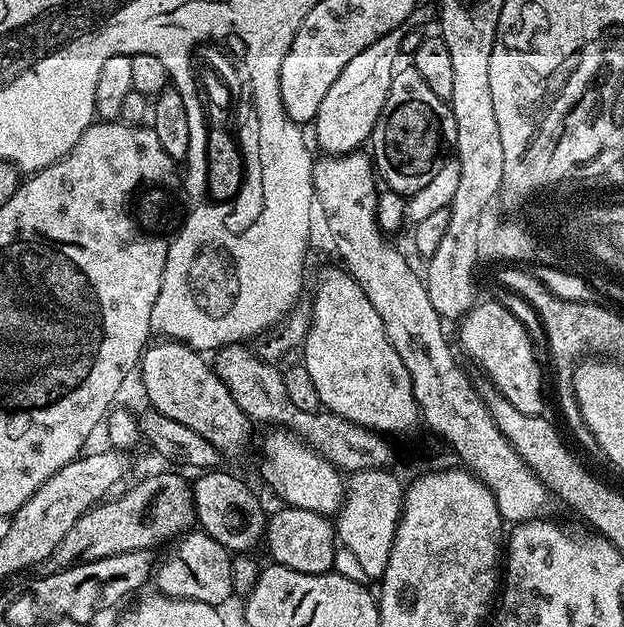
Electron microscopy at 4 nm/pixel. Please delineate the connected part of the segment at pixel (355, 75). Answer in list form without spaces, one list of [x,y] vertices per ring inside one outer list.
[[[406,25],[398,26],[368,48],[359,52],[348,64],[321,100],[313,129],[318,146],[324,155],[350,154],[358,151],[370,139],[382,108],[387,100],[397,60],[400,59],[401,40],[408,32]]]

